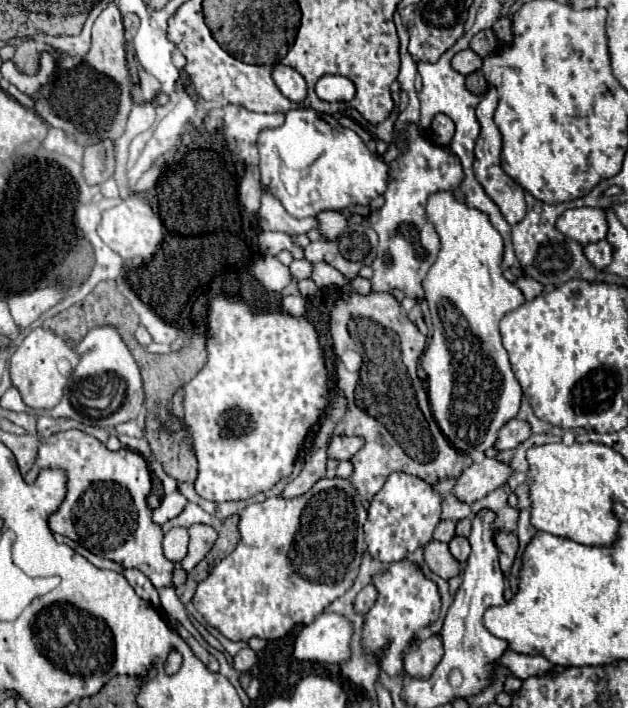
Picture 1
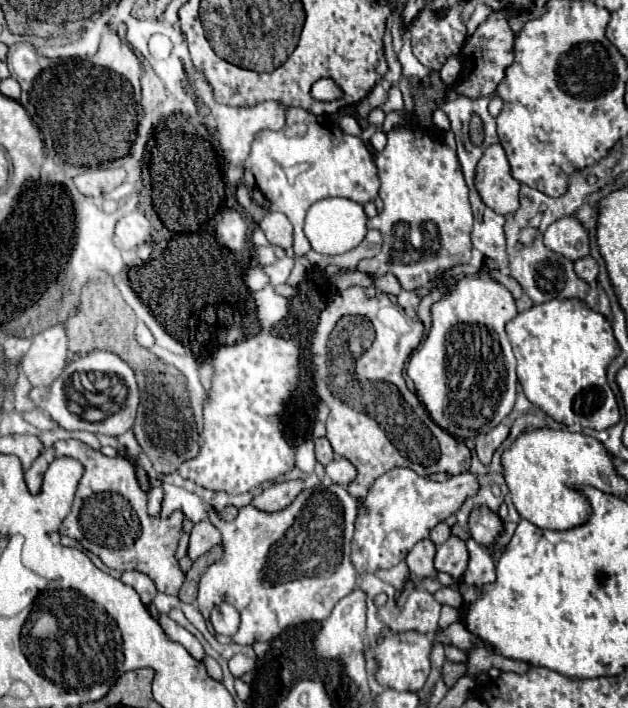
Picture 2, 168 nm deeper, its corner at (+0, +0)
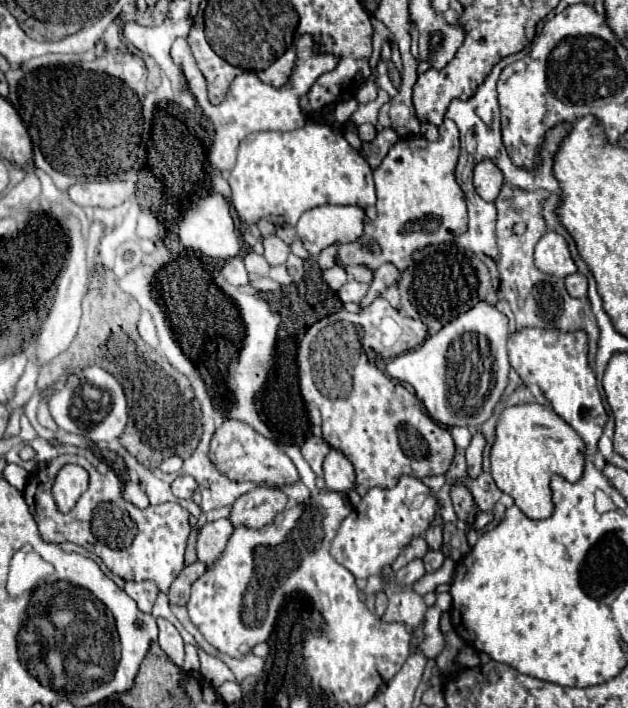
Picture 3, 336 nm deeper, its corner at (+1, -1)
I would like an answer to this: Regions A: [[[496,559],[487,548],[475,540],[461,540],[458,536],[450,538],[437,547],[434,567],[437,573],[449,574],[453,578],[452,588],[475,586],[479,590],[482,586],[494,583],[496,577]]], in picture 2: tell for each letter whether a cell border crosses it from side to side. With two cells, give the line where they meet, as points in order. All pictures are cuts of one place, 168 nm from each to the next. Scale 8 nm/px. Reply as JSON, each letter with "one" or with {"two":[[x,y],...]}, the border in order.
{"A":{"two":[[465,541],[468,561],[462,575],[462,585]]}}

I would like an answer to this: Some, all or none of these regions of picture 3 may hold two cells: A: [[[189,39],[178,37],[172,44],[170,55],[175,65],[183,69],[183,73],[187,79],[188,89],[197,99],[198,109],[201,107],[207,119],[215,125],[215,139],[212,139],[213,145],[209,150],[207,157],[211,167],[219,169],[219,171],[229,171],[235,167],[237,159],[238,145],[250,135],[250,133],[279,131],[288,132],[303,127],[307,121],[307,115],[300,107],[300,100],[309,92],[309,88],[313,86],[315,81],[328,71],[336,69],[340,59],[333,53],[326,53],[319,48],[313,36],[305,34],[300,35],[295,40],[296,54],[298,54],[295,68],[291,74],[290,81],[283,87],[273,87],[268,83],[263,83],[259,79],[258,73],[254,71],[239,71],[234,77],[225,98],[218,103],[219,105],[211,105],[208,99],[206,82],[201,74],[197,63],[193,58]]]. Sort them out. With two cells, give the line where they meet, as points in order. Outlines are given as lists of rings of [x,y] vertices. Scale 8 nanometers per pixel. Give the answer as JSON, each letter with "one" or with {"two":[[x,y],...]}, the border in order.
{"A":"one"}

